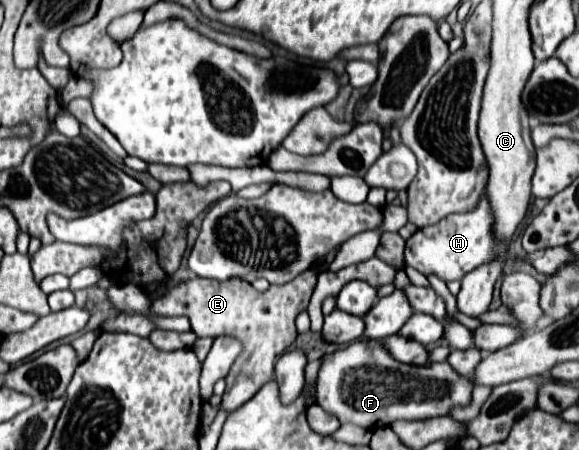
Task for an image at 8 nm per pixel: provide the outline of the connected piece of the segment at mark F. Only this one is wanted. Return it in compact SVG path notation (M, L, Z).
M359 340L345 350L325 356L317 380L319 406L335 414L341 424L353 422L369 430L389 426L395 420L447 416L453 406L467 404L471 400L471 386L463 382L463 376L455 374L451 368L445 368L445 362L407 366L395 362L383 346L379 346L379 340Z

